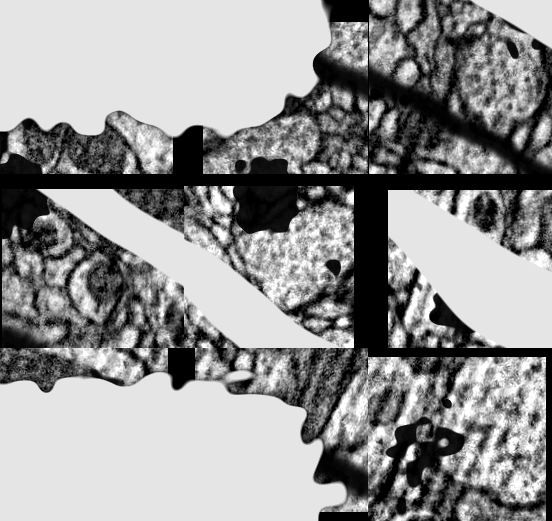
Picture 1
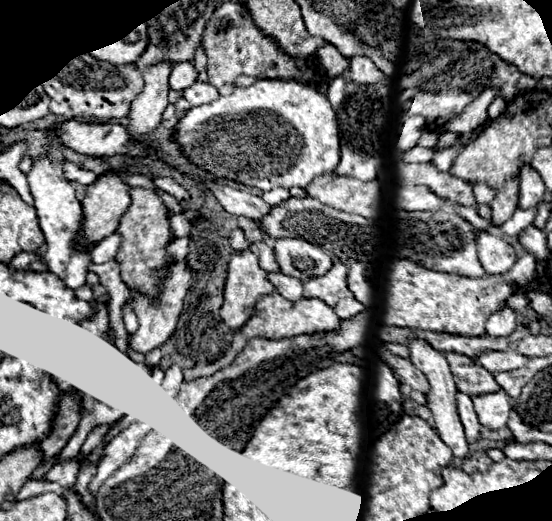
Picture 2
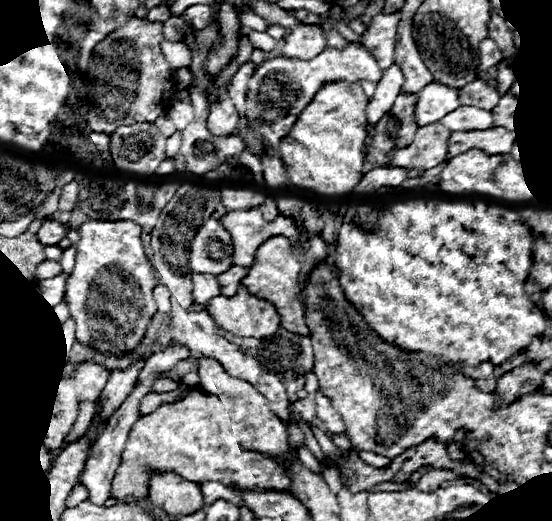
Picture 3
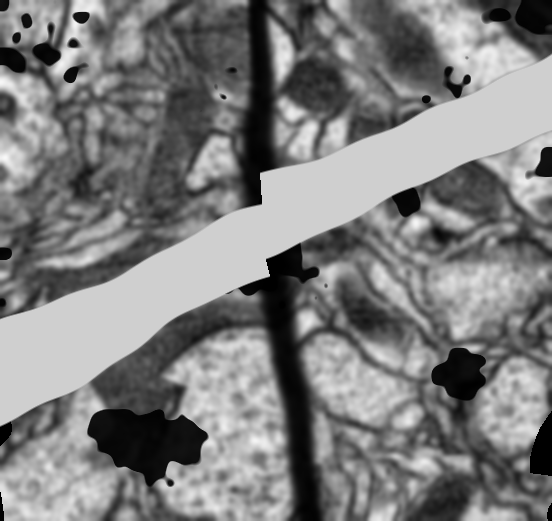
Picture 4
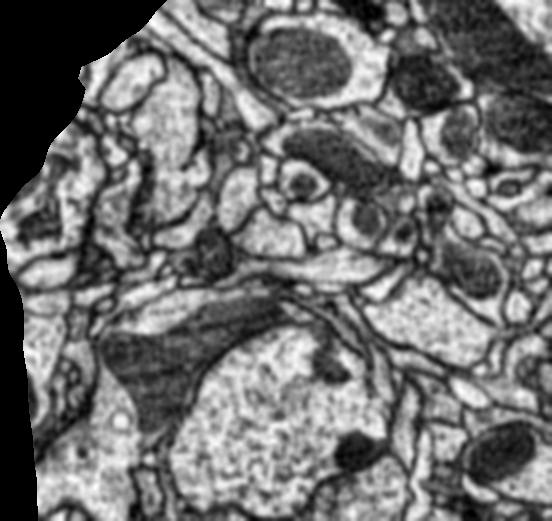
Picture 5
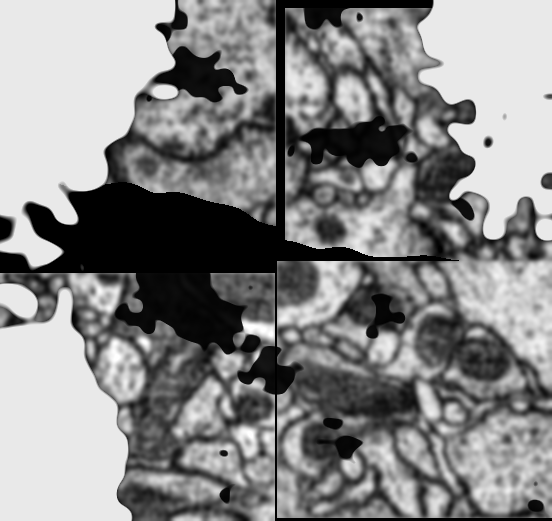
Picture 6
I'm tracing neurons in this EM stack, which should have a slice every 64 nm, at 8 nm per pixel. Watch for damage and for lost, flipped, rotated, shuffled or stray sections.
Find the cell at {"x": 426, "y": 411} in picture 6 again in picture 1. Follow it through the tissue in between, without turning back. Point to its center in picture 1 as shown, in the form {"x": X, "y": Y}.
{"x": 223, "y": 206}

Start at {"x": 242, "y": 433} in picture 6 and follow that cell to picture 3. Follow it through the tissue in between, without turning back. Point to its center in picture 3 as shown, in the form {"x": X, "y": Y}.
{"x": 230, "y": 281}

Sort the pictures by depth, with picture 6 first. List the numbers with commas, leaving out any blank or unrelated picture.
6, 1, 4, 2, 5, 3

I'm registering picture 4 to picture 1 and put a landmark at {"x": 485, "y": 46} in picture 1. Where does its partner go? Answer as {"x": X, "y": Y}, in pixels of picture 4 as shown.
{"x": 489, "y": 389}

